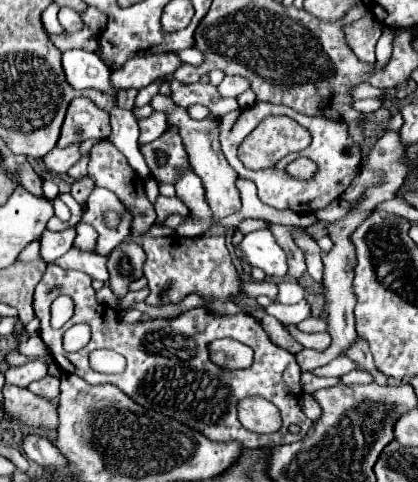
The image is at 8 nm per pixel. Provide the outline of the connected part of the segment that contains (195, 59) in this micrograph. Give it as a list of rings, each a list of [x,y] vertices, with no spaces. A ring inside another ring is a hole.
[[[190,47],[190,49],[182,49],[182,51],[174,51],[178,57],[182,57],[182,61],[184,63],[190,63],[190,65],[200,65],[202,61],[204,61],[204,55],[198,51],[198,49],[194,49],[194,47]]]

